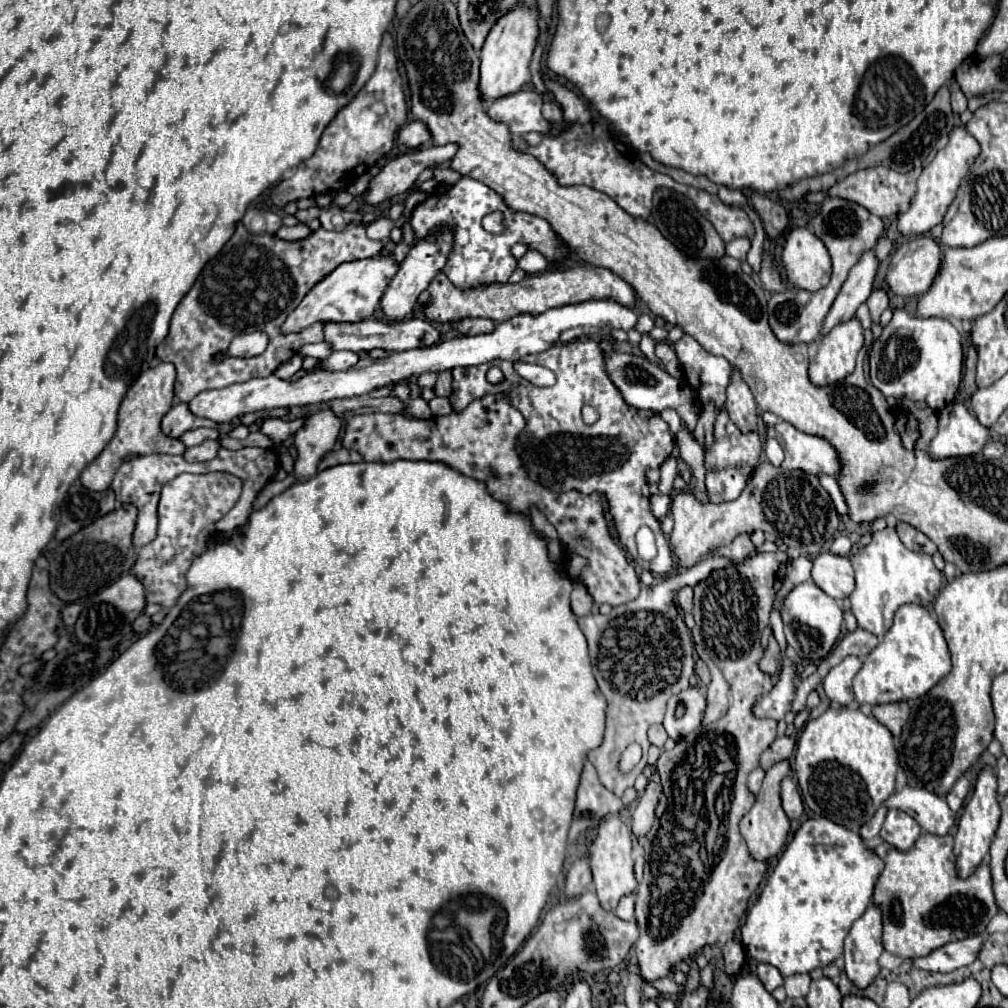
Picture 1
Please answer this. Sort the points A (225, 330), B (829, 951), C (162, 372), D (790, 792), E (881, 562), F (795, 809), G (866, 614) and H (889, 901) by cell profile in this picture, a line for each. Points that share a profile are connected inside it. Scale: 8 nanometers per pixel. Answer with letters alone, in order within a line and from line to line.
A
B
C
D F
E G
H

